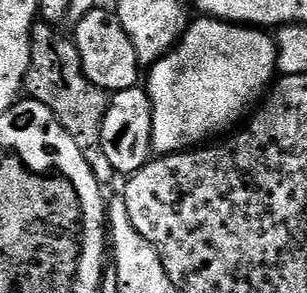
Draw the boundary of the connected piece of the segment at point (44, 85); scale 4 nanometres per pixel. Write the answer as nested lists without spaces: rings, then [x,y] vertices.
[[[37,21],[32,25],[30,41],[30,65],[26,69],[26,77],[22,88],[23,94],[29,99],[38,101],[54,113],[54,117],[76,138],[97,181],[108,185],[111,179],[117,178],[114,165],[110,165],[106,153],[100,148],[100,130],[102,117],[108,108],[109,96],[98,85],[94,85],[86,77],[82,69],[82,61],[78,57],[78,49],[71,38],[59,35],[53,24]]]

